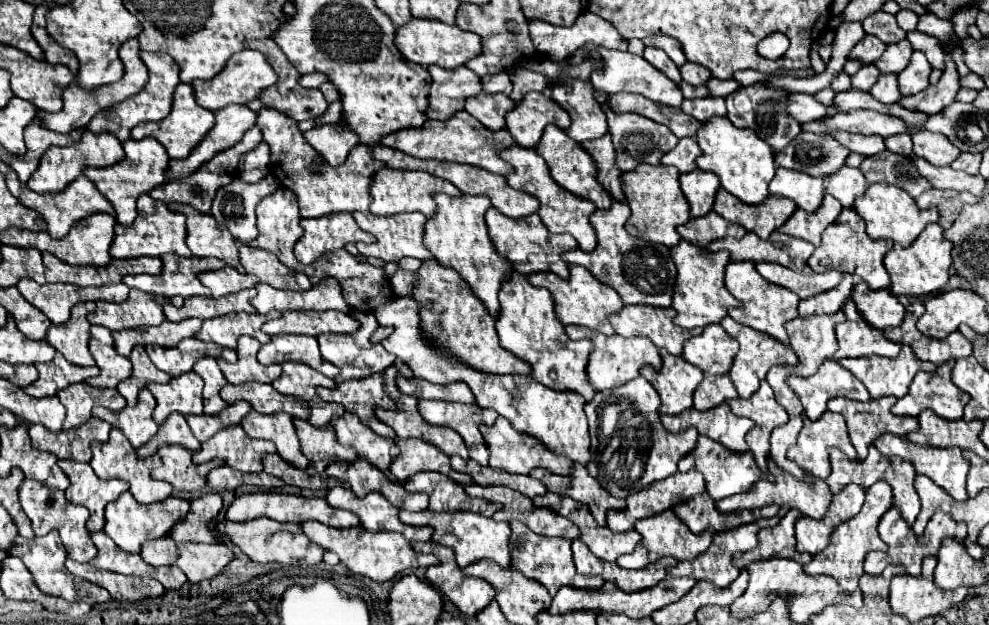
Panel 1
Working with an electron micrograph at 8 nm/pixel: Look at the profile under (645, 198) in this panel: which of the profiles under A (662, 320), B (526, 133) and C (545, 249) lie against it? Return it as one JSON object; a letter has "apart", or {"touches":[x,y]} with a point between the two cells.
{"A":"apart","B":"apart","C":"apart"}

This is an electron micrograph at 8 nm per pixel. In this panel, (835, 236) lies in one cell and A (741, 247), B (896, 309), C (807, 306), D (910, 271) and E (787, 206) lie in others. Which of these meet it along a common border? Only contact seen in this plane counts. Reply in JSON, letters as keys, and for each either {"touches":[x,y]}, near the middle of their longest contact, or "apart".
{"A":{"touches":[809,257]},"B":{"touches":[869,287]},"C":{"touches":[850,274]},"D":{"touches":[885,267]},"E":"apart"}

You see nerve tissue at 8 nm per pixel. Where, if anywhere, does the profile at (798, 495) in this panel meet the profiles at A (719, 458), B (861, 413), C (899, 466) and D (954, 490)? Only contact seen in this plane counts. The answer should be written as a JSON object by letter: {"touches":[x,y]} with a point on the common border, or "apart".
{"A":{"touches":[740,492]},"B":"apart","C":{"touches":[829,487]},"D":"apart"}

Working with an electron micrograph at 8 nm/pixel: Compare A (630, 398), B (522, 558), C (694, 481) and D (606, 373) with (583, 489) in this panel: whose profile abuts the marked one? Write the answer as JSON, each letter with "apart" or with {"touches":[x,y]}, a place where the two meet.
{"A":{"touches":[603,486]},"B":"apart","C":{"touches":[614,509]},"D":"apart"}

